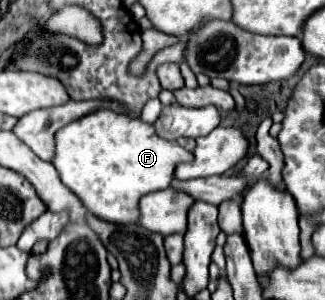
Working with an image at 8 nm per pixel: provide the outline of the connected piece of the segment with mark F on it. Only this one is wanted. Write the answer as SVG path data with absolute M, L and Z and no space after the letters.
M107 108L81 116L55 132L53 164L63 184L91 208L91 214L115 224L137 222L139 198L169 188L175 166L185 160L191 160L191 152L159 138L151 124L127 120Z

